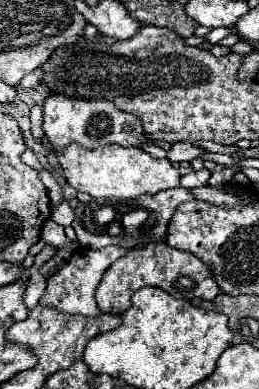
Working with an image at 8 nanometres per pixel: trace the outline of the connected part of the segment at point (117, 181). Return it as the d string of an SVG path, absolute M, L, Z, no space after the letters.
M77 143L67 145L67 151L55 151L59 165L63 167L63 175L77 191L89 193L95 199L107 201L127 201L137 199L145 193L155 195L157 191L171 189L179 185L179 171L169 163L169 159L155 159L139 147L121 147L121 145L105 145L105 147L79 147Z

